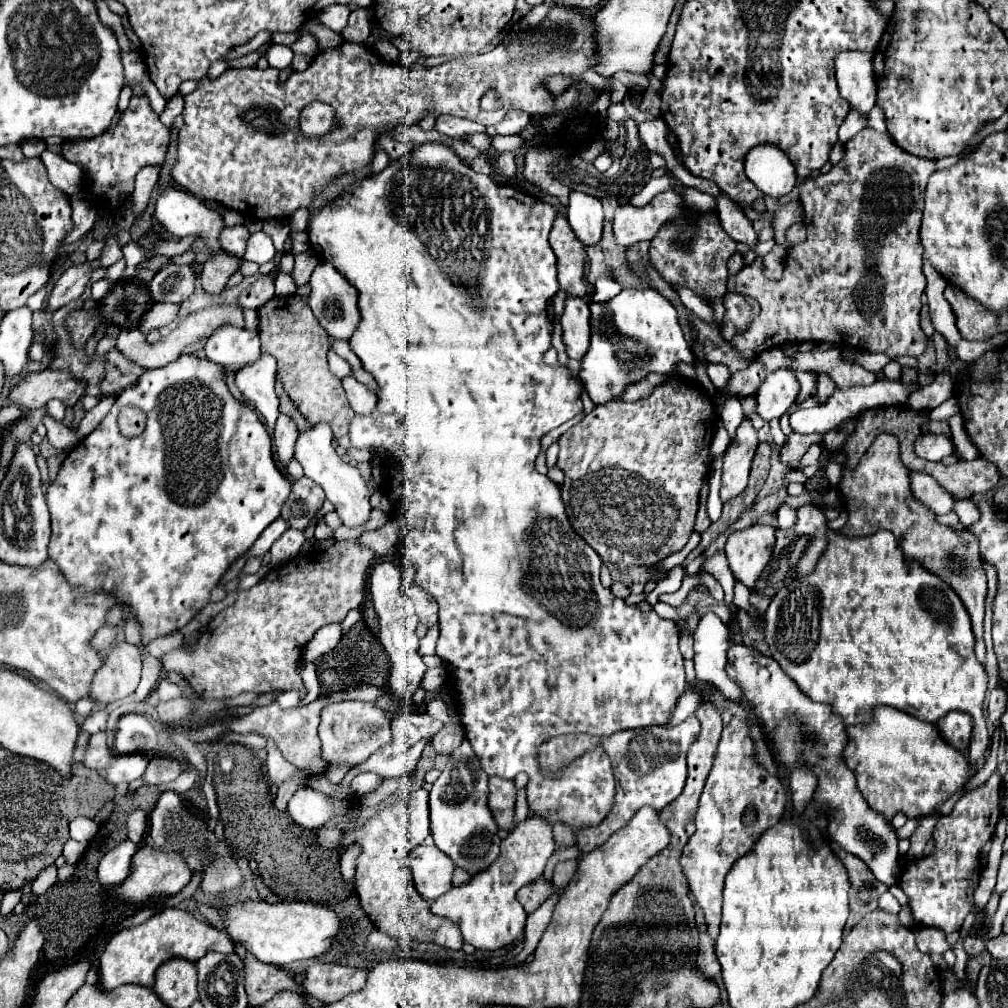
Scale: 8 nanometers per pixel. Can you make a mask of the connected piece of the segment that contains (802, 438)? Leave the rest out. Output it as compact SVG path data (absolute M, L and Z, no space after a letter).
M793 433L789 435L783 447L781 447L781 453L779 453L779 459L781 463L785 463L789 469L803 469L797 461L805 455L805 451L809 449L812 444L821 444L823 436L818 434L801 435Z

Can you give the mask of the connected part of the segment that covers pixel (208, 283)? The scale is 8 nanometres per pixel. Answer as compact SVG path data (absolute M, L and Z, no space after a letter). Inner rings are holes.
M223 251L223 255L211 253L203 265L201 285L207 293L221 293L229 281L229 277L239 269L241 259Z

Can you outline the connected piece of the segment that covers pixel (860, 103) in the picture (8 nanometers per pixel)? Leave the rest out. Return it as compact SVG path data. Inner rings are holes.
M843 51L835 55L835 75L839 93L853 109L869 111L877 97L877 79L873 69L873 53Z

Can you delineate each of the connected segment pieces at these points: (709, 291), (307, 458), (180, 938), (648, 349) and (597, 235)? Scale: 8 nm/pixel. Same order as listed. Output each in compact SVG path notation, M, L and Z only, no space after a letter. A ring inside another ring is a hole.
M713 213L701 215L695 241L687 249L681 249L677 245L673 245L675 227L683 229L687 225L683 221L679 221L677 225L665 227L651 241L649 257L651 257L653 267L659 269L659 275L667 283L671 283L671 285L685 285L685 287L693 289L705 301L715 301L719 297L725 297L725 293L727 293L727 279L729 279L729 275L727 275L727 261L735 253L737 243L723 231L723 227L719 225L719 217L713 215Z
M319 421L319 423L311 425L309 429L299 431L297 441L295 441L295 455L293 457L301 463L301 467L305 471L305 477L313 479L327 493L327 499L335 505L335 511L339 513L345 527L363 527L369 521L369 513L371 513L369 497L373 495L373 489L383 483L387 469L383 465L375 465L375 469L371 473L373 483L369 485L369 481L365 481L361 477L359 469L341 461L341 457L333 449L331 439L333 439L333 433L331 433L329 423Z
M165 909L159 915L153 915L141 925L129 927L113 935L101 955L101 987L105 991L113 991L125 983L137 983L145 987L153 987L155 983L155 969L171 959L171 957L185 957L189 961L201 959L207 951L219 953L233 953L233 939L213 927L207 921L197 921L193 915L181 909Z
M623 289L619 295L607 303L591 303L591 343L581 359L579 379L583 381L589 399L595 405L605 405L607 401L617 401L631 383L645 379L649 373L667 373L673 365L685 361L695 363L695 357L683 337L681 325L677 321L677 309L655 289Z
M573 191L569 197L569 207L567 215L571 219L571 229L579 237L585 247L595 247L601 241L603 233L603 207L601 201Z

